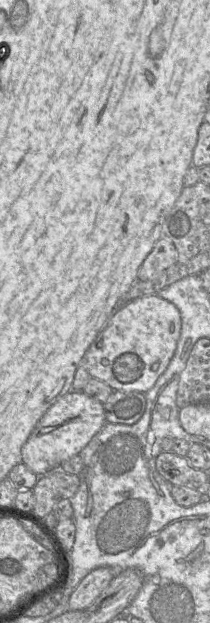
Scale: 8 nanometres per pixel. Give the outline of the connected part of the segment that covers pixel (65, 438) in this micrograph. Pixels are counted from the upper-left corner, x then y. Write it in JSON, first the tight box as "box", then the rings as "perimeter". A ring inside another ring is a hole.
{"box":[21,391,105,477],"perimeter":[[[70,391],[53,403],[40,418],[22,446],[21,461],[38,477],[47,475],[59,469],[63,462],[79,455],[105,423],[102,403],[82,391]]]}

